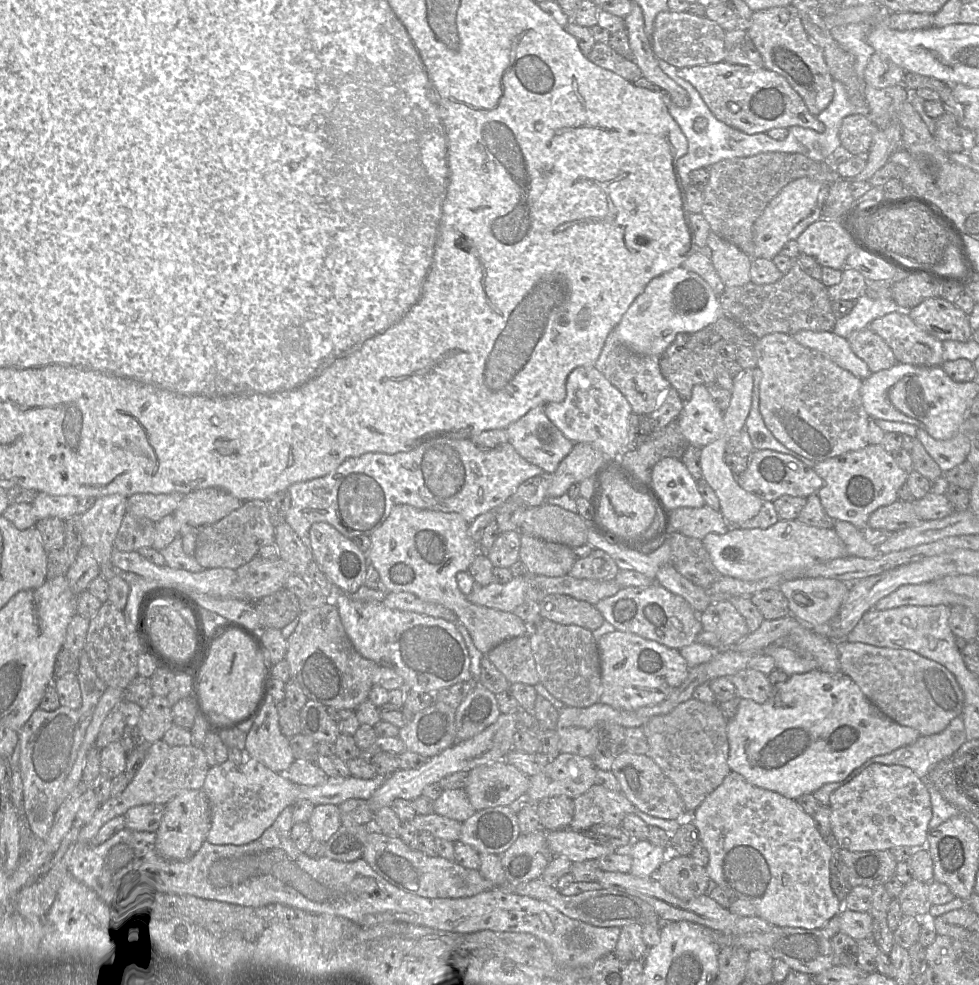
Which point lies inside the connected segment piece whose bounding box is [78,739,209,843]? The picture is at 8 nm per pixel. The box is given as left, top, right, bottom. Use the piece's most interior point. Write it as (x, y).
(167, 770)

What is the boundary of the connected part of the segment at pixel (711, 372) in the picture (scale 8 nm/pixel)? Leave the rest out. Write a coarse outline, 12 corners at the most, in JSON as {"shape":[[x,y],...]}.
{"shape":[[722,315],[678,333],[660,371],[685,402],[694,385],[716,383],[726,344],[754,347],[743,325]]}

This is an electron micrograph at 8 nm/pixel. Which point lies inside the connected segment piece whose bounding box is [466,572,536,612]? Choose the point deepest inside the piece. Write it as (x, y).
(505, 597)

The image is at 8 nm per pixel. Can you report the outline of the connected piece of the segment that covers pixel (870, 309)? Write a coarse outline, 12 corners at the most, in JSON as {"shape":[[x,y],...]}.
{"shape":[[863,294],[833,332],[847,338],[878,318],[902,311],[892,298]]}

